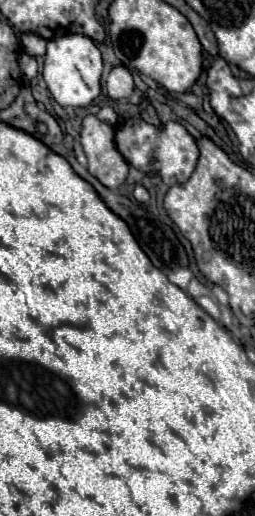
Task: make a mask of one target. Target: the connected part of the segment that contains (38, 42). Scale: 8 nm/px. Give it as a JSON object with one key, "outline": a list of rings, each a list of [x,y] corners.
{"outline":[[[22,33],[20,41],[22,41],[22,47],[24,47],[24,51],[28,55],[32,55],[32,57],[44,57],[46,41],[40,35],[36,35],[36,33]]]}

